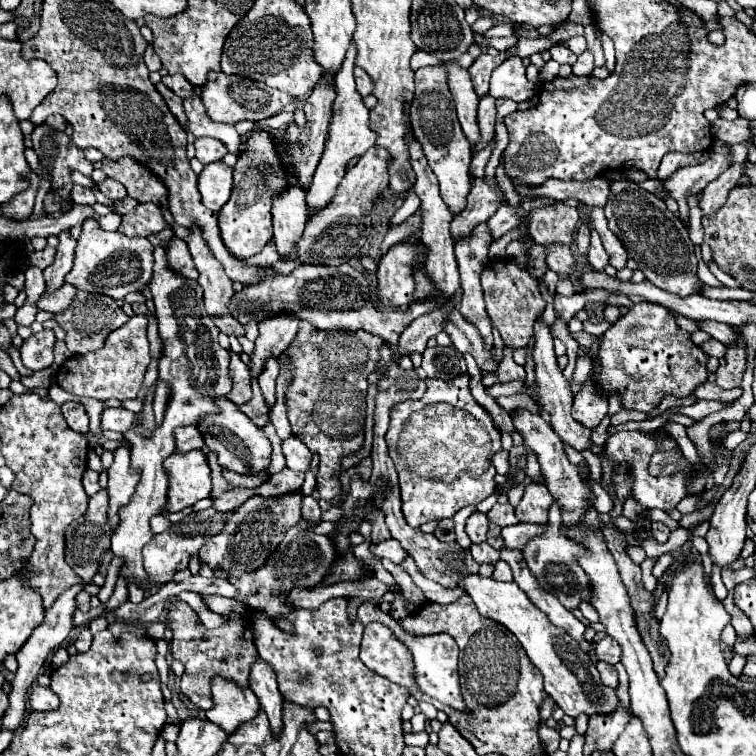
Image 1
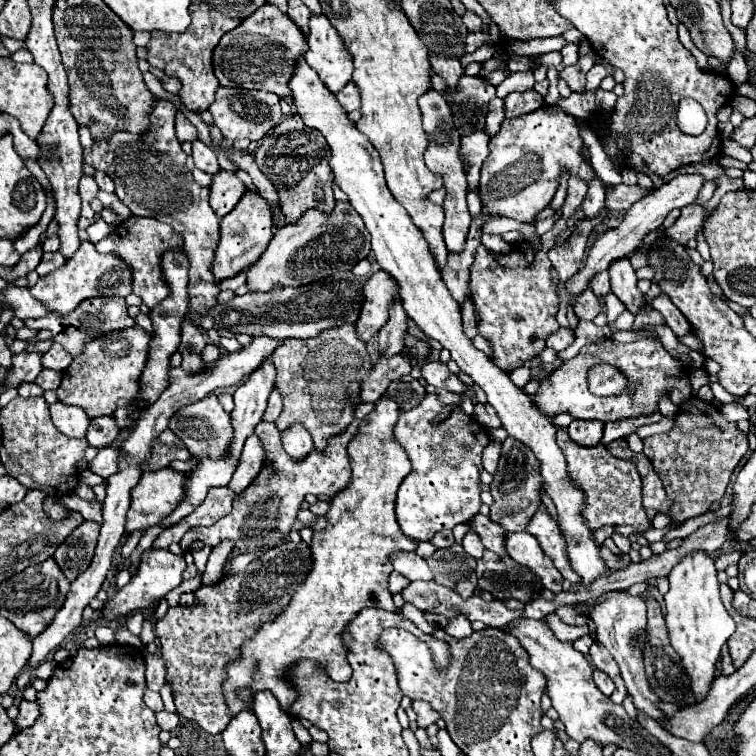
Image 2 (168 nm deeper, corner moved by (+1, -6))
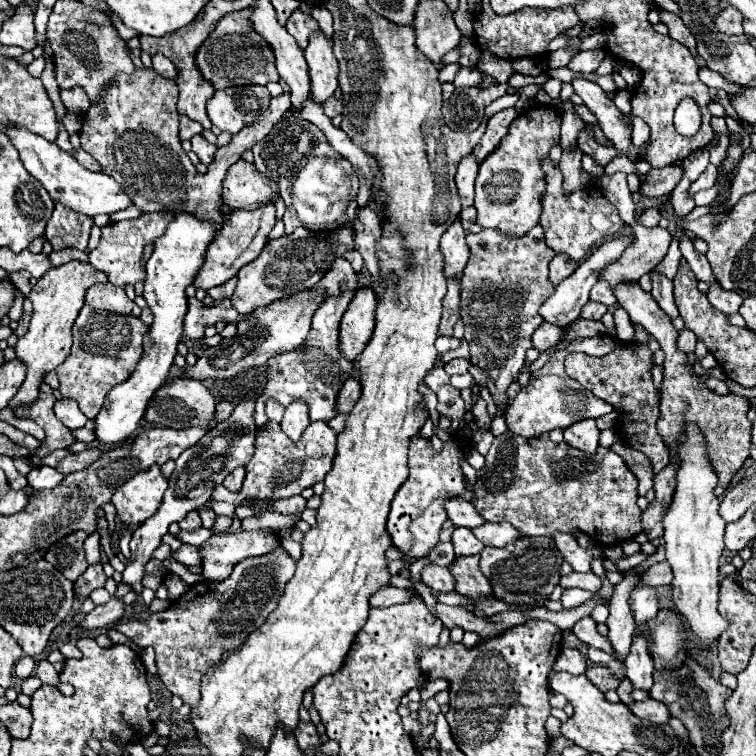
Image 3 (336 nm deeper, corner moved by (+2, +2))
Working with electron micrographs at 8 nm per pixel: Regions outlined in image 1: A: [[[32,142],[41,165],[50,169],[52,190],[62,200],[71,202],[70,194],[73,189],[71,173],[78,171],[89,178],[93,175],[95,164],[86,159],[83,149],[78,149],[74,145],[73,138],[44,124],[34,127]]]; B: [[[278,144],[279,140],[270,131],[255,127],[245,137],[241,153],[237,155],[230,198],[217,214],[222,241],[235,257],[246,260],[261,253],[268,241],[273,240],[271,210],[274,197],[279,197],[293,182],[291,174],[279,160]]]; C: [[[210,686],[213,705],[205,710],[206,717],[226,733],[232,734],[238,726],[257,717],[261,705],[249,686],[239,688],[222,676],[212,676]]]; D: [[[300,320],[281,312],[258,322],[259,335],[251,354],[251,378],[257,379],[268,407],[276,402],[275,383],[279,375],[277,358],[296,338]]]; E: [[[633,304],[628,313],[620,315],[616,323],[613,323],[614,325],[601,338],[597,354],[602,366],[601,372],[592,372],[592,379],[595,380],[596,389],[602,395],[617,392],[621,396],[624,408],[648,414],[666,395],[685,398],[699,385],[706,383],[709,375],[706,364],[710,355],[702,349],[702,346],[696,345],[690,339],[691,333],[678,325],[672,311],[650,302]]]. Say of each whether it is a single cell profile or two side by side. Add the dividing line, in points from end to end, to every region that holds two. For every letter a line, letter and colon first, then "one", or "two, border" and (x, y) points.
A: one
B: one
C: one
D: two, border (276, 358), (268, 358), (264, 362), (263, 367), (257, 374), (257, 378)
E: one

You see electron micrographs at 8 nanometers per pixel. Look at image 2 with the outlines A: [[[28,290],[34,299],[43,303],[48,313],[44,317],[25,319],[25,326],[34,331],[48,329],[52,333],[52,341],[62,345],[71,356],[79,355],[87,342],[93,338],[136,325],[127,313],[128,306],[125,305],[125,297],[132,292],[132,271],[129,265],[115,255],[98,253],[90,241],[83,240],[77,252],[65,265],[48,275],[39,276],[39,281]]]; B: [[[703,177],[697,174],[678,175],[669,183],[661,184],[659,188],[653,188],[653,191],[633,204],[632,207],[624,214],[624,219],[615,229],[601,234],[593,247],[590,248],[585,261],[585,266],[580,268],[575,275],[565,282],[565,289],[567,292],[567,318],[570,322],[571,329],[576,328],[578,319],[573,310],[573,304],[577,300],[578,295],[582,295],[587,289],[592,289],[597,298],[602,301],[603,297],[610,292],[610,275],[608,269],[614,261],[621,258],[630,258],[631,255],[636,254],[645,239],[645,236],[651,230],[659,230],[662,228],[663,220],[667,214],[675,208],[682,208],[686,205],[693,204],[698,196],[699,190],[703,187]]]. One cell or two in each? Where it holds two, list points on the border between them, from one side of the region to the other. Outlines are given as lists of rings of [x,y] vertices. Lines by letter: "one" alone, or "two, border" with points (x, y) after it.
A: two, border (124, 298), (120, 295), (87, 297), (67, 313), (48, 313)
B: two, border (607, 271), (603, 270), (597, 273), (590, 280), (590, 288)

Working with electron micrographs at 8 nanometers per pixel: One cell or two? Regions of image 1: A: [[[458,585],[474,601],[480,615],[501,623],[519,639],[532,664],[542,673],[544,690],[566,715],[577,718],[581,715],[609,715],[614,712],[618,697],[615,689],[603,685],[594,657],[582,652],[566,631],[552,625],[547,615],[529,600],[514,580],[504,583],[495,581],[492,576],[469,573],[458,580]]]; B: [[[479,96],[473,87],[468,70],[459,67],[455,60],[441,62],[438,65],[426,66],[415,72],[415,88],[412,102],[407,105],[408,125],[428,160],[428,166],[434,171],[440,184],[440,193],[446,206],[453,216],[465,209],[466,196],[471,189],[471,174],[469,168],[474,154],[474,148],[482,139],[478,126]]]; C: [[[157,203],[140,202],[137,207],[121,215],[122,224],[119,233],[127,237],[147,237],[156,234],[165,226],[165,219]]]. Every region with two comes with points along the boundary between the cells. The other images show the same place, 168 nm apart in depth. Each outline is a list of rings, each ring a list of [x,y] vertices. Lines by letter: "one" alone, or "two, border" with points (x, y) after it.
A: one
B: two, border (445, 62), (446, 82), (453, 98), (457, 121), (466, 140), (473, 149)
C: one

